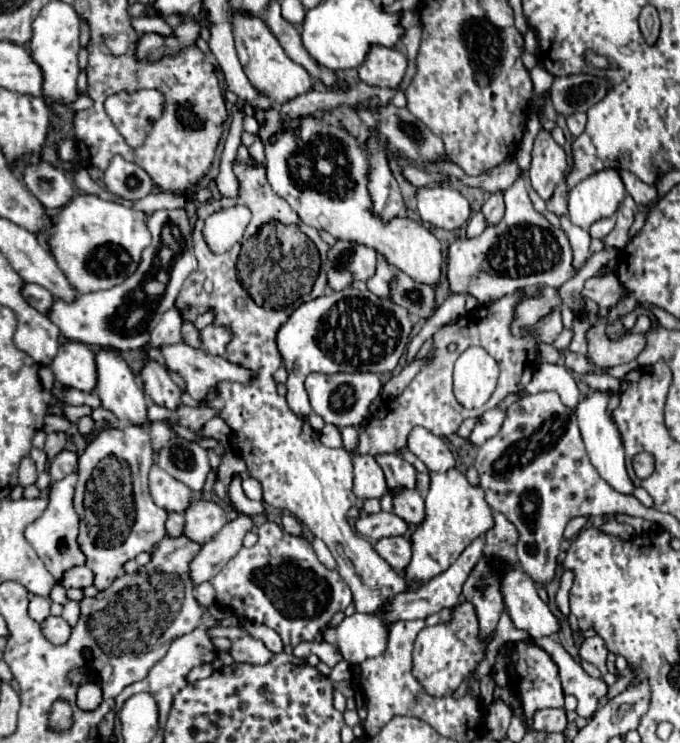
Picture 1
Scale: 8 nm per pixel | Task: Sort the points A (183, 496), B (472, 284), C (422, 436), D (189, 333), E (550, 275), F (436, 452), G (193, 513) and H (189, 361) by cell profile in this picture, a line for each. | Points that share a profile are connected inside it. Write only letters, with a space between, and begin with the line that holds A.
A
B E
C F
D
G
H

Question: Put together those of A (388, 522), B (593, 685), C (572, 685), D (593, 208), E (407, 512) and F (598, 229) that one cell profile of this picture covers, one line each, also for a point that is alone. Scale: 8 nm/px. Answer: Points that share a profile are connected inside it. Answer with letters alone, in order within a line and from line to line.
A
B C
D
E
F

